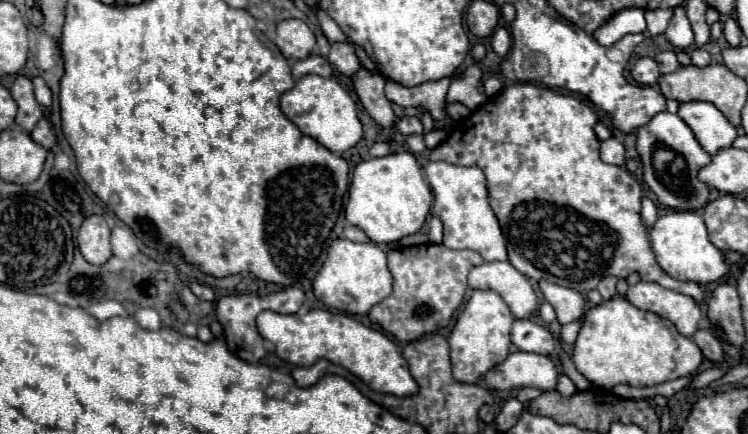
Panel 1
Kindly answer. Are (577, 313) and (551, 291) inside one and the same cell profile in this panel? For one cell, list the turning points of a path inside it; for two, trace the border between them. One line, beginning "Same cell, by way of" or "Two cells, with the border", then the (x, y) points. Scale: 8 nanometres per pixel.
Same cell, by way of (573, 300)

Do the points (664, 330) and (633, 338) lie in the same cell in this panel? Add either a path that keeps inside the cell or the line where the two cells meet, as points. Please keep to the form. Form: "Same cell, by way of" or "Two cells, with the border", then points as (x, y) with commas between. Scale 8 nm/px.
Same cell, by way of (653, 339)

